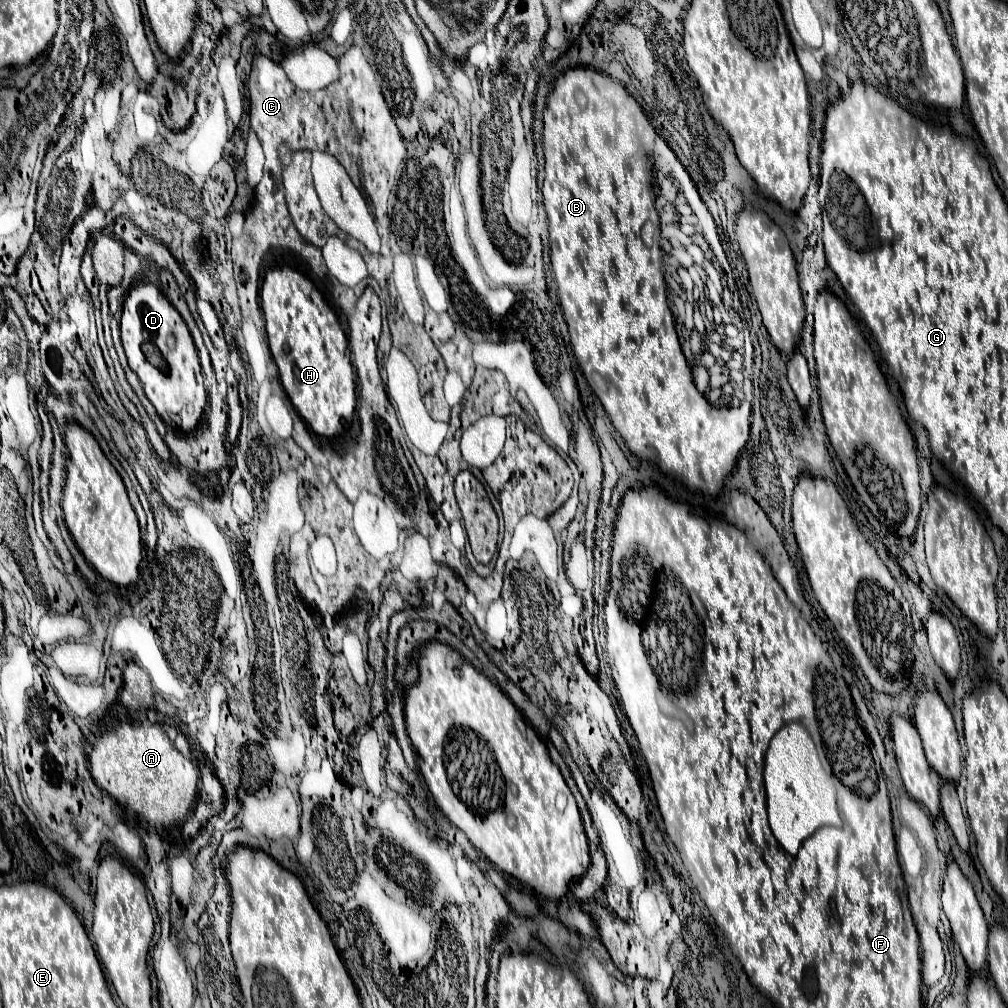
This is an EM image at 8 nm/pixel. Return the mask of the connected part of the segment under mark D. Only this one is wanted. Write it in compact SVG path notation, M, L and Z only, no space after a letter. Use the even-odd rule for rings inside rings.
M138 283L134 289L130 289L124 307L122 307L122 321L120 321L120 333L122 333L122 345L128 357L128 365L138 375L142 389L150 403L154 405L156 413L162 417L166 425L170 425L176 431L192 431L198 423L198 419L204 413L206 407L206 391L202 385L202 371L198 353L194 347L194 341L186 329L186 323L182 321L180 313L166 301L166 297L152 285L152 283ZM142 343L154 343L164 359L168 361L168 375L160 373L156 367L152 367L144 353L138 353Z

